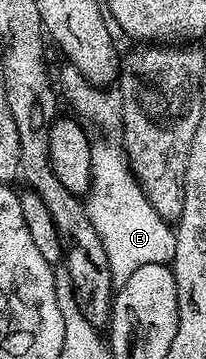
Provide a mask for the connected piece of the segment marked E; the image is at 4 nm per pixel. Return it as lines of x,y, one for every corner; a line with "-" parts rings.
125,157
124,160
101,160
101,168
91,168
91,172
93,177
84,205
91,218
91,226
95,226
95,230
103,242
103,250
107,250
107,262
111,266
114,281
118,285
125,284
127,278
131,278
131,274
135,274
135,270
139,270
139,266
172,265
177,242
174,225
163,219
155,210
155,206
151,206
147,194
142,190
137,177
133,175
133,169
129,167
129,157

